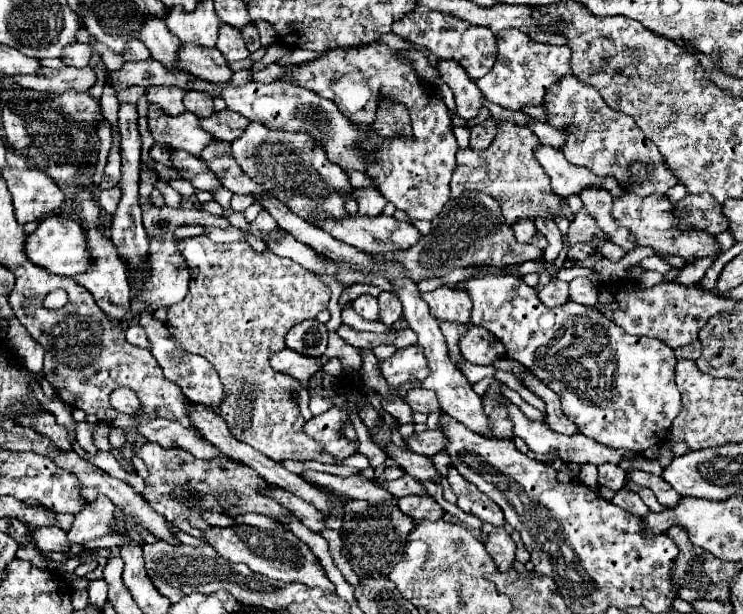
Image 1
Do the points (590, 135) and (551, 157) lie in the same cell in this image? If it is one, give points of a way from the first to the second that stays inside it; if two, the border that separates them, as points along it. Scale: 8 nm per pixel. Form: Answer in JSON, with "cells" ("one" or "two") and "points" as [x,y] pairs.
{"cells":"two","points":[[561,149],[564,157],[570,163],[588,168],[598,177],[616,180],[617,184],[620,184],[620,187],[629,191],[629,193]]}

